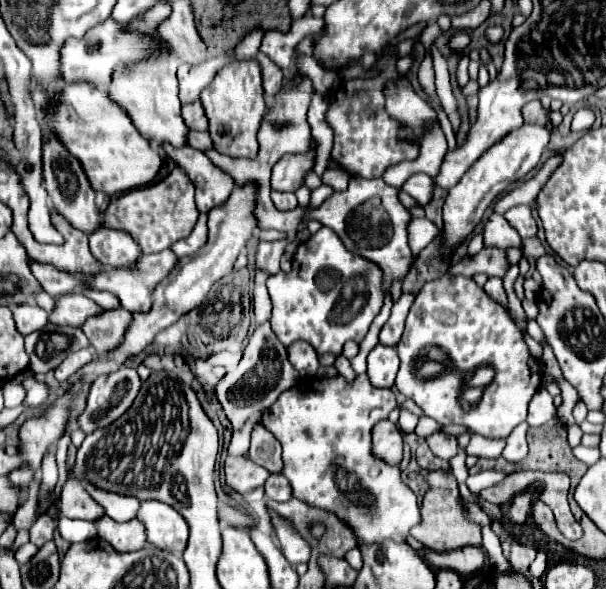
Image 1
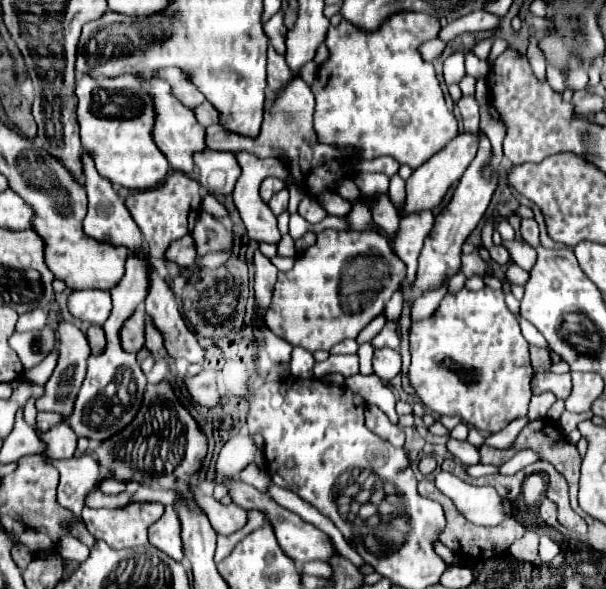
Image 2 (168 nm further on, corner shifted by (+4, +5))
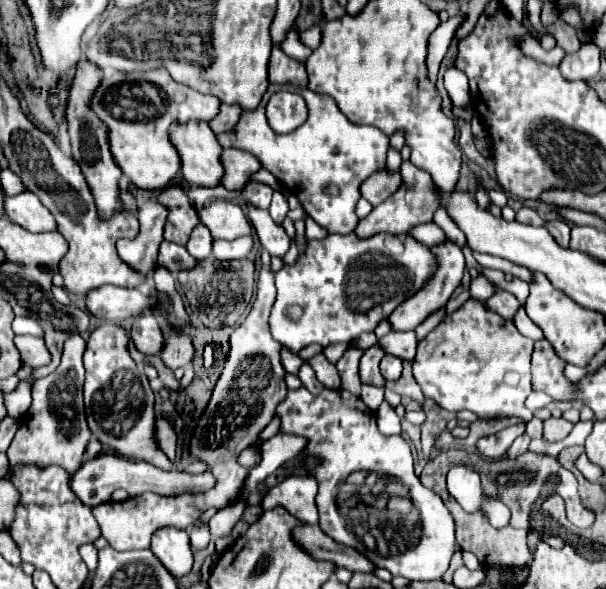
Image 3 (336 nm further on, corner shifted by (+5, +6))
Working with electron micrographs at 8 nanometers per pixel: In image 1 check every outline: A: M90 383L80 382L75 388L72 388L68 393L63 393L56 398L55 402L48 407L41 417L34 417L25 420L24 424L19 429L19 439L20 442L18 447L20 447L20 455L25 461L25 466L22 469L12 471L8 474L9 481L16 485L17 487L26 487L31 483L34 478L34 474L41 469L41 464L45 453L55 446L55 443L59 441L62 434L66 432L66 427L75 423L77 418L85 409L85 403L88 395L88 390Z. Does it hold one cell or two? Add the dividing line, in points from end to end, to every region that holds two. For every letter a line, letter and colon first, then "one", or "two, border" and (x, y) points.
A: one

